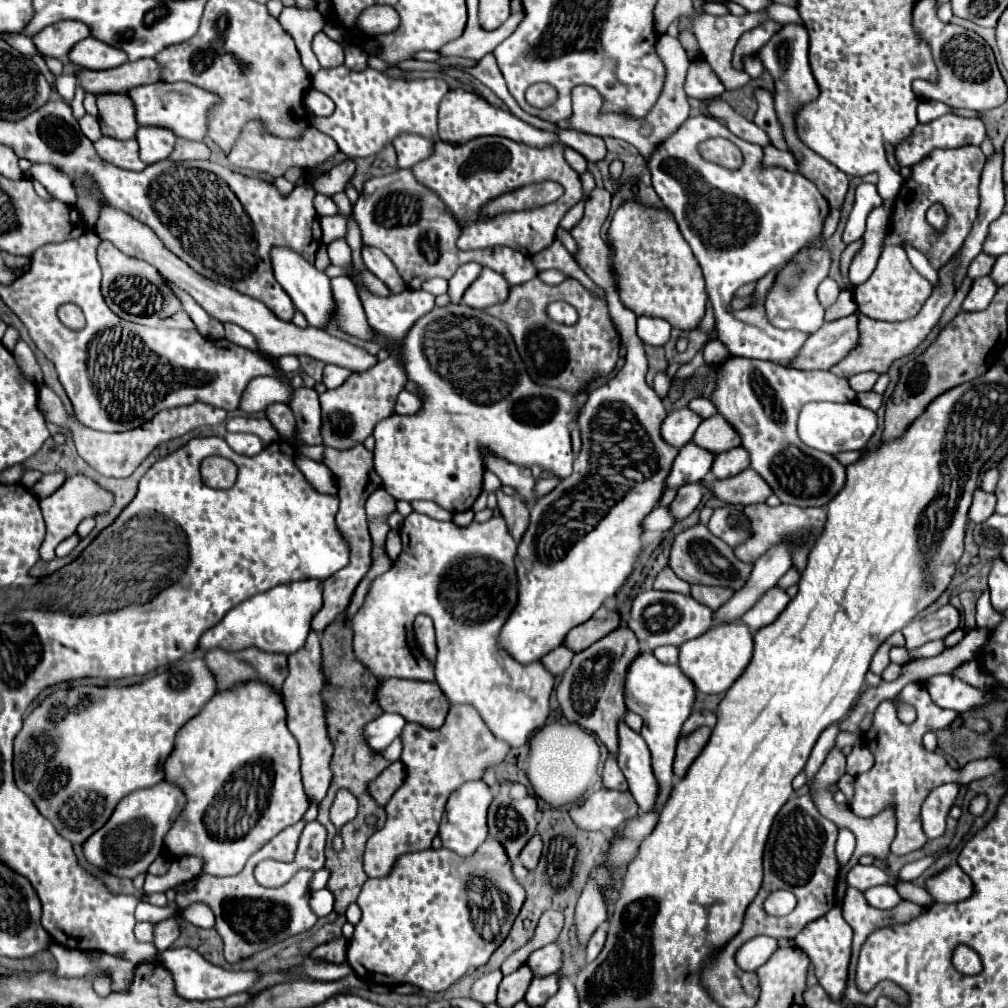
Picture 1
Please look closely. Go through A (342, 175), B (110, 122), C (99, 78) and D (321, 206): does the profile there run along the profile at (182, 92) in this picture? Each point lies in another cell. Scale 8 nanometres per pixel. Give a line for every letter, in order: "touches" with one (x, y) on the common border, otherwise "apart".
A: apart
B: touches (133, 109)
C: touches (146, 84)
D: apart

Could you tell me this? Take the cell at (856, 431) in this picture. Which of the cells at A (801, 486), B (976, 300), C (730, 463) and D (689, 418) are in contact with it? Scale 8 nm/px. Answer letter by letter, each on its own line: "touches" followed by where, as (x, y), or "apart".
A: touches (797, 422)
B: apart
C: apart
D: apart

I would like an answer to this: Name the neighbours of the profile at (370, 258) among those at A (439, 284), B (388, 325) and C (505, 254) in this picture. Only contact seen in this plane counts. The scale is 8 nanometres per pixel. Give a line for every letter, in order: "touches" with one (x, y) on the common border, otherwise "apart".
A: apart
B: touches (398, 293)
C: touches (390, 261)

